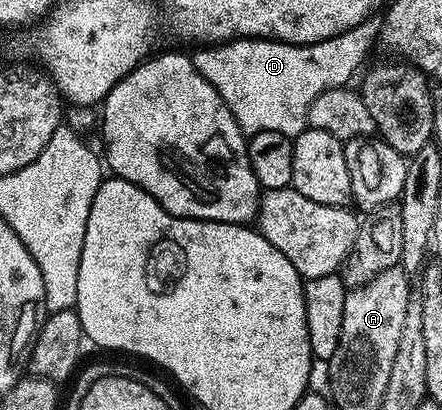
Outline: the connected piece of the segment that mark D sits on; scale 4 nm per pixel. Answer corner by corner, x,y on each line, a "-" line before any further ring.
371,16
340,36
307,46
293,46
291,42
276,42
269,38
235,38
199,49
202,51
195,53
193,59
198,71
220,91
223,100
230,105
234,119
243,131
271,130
297,136
310,126
310,109
315,100
325,90
345,87
349,83
346,81
358,69
363,69
362,61
369,56
374,41
379,41
381,28
382,18

